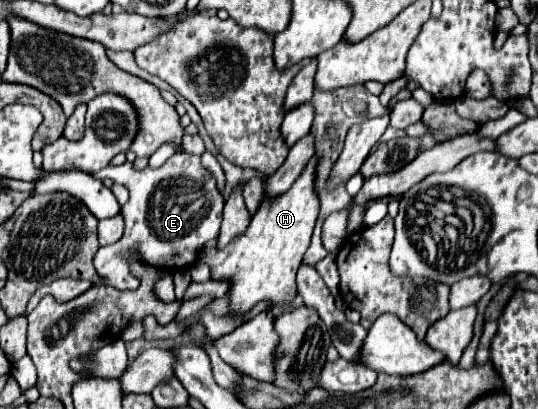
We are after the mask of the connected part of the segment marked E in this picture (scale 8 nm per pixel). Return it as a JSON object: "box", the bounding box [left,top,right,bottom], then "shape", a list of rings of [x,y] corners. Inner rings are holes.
{"box":[90,151,224,291],"shape":[[[180,151],[158,169],[146,167],[142,171],[136,171],[132,163],[124,163],[118,167],[108,165],[90,175],[96,179],[112,179],[114,183],[126,185],[130,191],[130,199],[122,211],[126,223],[122,239],[114,245],[100,247],[94,257],[100,285],[108,285],[118,291],[138,289],[140,279],[134,277],[128,267],[128,255],[134,253],[134,249],[136,257],[146,265],[158,269],[178,269],[182,265],[174,263],[176,255],[188,249],[190,255],[196,255],[210,239],[218,237],[224,197],[216,187],[216,179],[202,167],[198,155]],[[168,187],[172,187],[172,191]]]}

